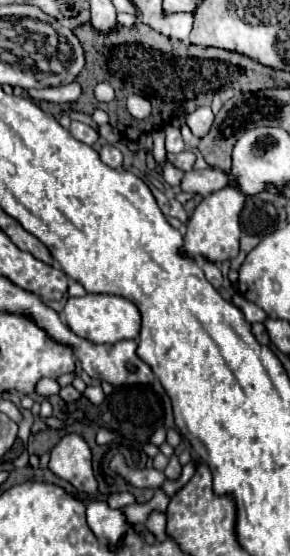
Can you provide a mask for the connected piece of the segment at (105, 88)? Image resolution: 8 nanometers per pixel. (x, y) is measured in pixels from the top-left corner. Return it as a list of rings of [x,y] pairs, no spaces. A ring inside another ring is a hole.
[[[99,83],[95,87],[95,97],[97,97],[97,101],[103,101],[103,103],[113,101],[113,87],[109,83]]]

